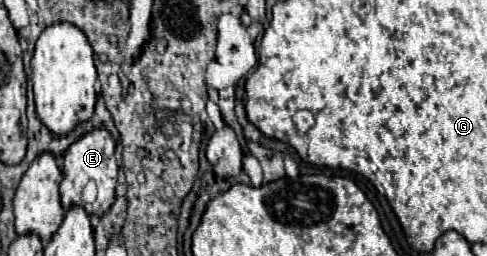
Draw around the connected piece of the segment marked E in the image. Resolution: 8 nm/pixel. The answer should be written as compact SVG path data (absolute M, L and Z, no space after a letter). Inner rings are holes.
M94 129L92 133L84 135L80 141L70 145L66 155L62 157L62 177L64 177L62 183L60 183L62 207L64 209L84 207L88 215L102 217L114 203L114 189L116 189L116 183L118 183L118 165L116 165L116 157L114 157L114 139L112 139L112 135L106 129ZM88 179L96 181L98 197L96 197L94 203L84 205L82 199L80 199L80 191L88 183Z

